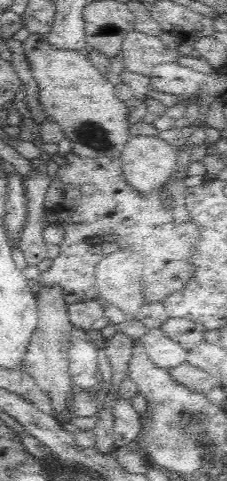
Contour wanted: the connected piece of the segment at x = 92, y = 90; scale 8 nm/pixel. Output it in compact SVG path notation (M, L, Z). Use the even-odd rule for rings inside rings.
M47 33L30 34L22 43L22 49L23 54L28 59L37 86L41 111L46 119L54 121L61 127L65 138L71 145L72 154L83 159L121 156L124 145L130 139L130 135L127 133L130 127L127 123L128 111L126 105L118 100L115 86L102 73L99 73L98 68L91 63L89 57L81 55L79 50L62 49L52 45Z

